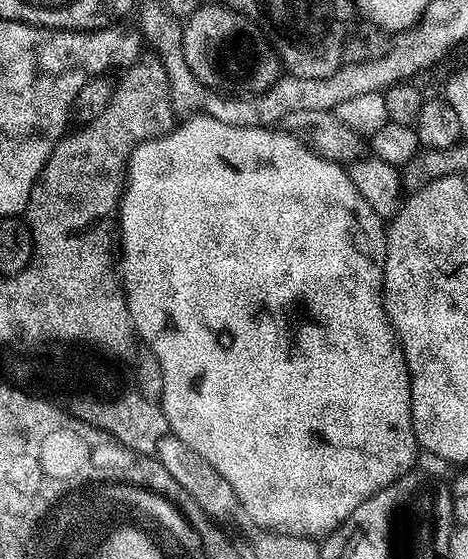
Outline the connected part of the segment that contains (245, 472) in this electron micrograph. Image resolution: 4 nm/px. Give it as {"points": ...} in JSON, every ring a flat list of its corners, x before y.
{"points":[[193,114,193,115,190,115,190,116,189,116,189,117,188,117,188,119,186,119,186,120,189,120,189,121,187,121,187,122,186,122,186,124,181,124,181,123,178,123,178,124,177,124,177,125,176,125,176,127,174,127,174,129,173,129,173,131,171,131,171,132,168,132,168,133,167,133,167,134,166,134,166,135,165,135,165,136,160,136,160,137,159,137,159,138,155,138,155,139,154,139,154,140,145,140,145,141,143,141,143,143,142,143,142,144,140,144,140,145,139,145,139,147,137,147,137,149,135,149,135,151,133,151,133,152,132,152,132,154,131,154,131,155,130,155,130,156,129,156,129,167,128,167,128,169,127,169,127,171,126,171,126,173,125,173,125,186,124,186,124,189,123,189,123,191,122,191,122,193,121,193,121,206,120,206,120,209,119,209,119,275,120,275,120,278,121,278,121,286,122,286,122,288,124,288,124,290,125,290,125,301,126,301,126,302,127,302,127,306,128,306,128,307,129,307,129,313,130,313,130,314,131,314,131,318,132,318,132,319,133,319,133,328,134,328,134,330,135,330,135,331,136,331,136,332,137,332,137,335,138,335,138,337,140,337,140,339,141,339,141,340,142,340,142,341,143,341,143,344,144,344,144,347,145,347,145,348,146,348,146,349,148,349,148,351,151,351,151,352,153,352,153,353,154,353,154,354,155,354,155,358,159,358,159,366,163,366,163,394,162,394,162,395,161,395,161,398,160,398,160,401,159,401,159,403,160,403,160,405,161,405,161,409,163,409,163,411,164,411,164,412,165,412,165,417,166,417,166,418,167,418,167,422,168,422,168,423,169,423,169,431,170,431,170,433,172,433,172,435,174,435,174,436,176,436,176,437,177,437,177,439,178,439,178,440,181,440,181,441,183,441,183,442,184,442,184,443,185,443,185,445,186,445,186,446,187,446,187,447,189,447,189,448,190,448,190,449,191,449,191,450,195,450,195,454,199,454,199,455,200,455,200,456,202,456,202,458,203,458,203,459,204,459,204,460,206,460,206,461,207,461,207,462,211,462,211,466,215,466,215,470,219,470,219,474,223,474,223,478,227,478,227,482,231,482,231,490,235,490,235,494,236,494,236,495,237,495,237,497,238,497,238,498,239,498,239,502,240,502,240,503,241,503,241,507,242,507,242,509,243,509,243,512,244,512,244,515,245,515,245,516,246,516,246,517,247,517,247,516,248,516,248,515,249,515,249,516,250,516,250,518,251,518,251,519,253,519,253,520,254,520,254,522,255,522,255,523,257,523,257,524,258,524,258,526,259,526,259,527,258,527,258,529,261,529,261,530,268,530,268,531,270,531,270,532,282,532,282,533,283,533,283,534,291,534,291,535,292,535,292,536,307,536,307,537,310,537,310,538,324,538,324,537,326,537,326,536,328,536,328,535,329,535,329,533,331,533,331,532,334,532,334,530,336,530,336,529,337,529,337,527,338,527,338,526,340,526,340,525,341,525,341,523,342,523,342,522,344,522,344,521,345,521,345,520,346,520,346,519,347,519,347,518,348,518,348,517,349,517,349,515,350,515,350,514,351,514,351,513,352,513,352,512,354,512,354,511,355,511,355,510,356,510,356,508,358,508,358,506,360,506,360,505,361,505,361,504,362,504,362,503,363,503,363,502,367,502,367,498,371,498,371,497,372,497,372,496,374,496,374,495,375,495,375,493,376,493,376,492,378,492,378,491,379,491,379,490,383,490,383,489,384,489,384,488,386,488,386,487,387,487,387,486,391,486,391,485,392,485,392,484,394,484,394,483,395,483,395,482,396,482,396,480,398,480,398,479,399,479,399,478,400,478,400,476,404,476,404,475,405,475,405,473,406,473,406,472,408,472,408,471,410,471,410,469,412,469,412,468,413,468,413,467,414,467,414,464,415,464,415,461,416,461,416,459,417,459,417,453,418,453,418,451,419,451,419,445,418,445,418,443,417,443,417,436,416,436,416,434,414,434,414,433,413,433,413,411,412,411,412,410,411,410,411,382,410,382,410,381,409,381,409,367,408,367,408,366,407,366,407,362,406,362,406,361,405,361,405,352,404,352,404,351,403,351,403,349,402,349,402,348,401,348,401,342,400,342,400,340,398,340,398,338,397,338,397,333,396,333,396,332,394,332,394,330,393,330,393,324,392,324,392,323,391,323,391,321,390,321,390,320,389,320,389,316,388,316,388,315,387,315,387,314,386,314,386,313,385,313,385,298,384,298,384,295,383,295,383,289,384,289,384,286,385,286,385,255,386,255,386,254,387,254,387,246,386,246,386,245,385,245,385,242,386,242,386,239,387,239,387,228,386,228,386,225,385,225,385,224,384,224,384,223,383,223,383,220,382,220,382,217,380,217,380,216,377,216,377,215,376,215,376,214,375,214,375,210,371,210,371,206,367,206,367,202,363,202,363,194,359,194,359,190,355,190,355,186,354,186,354,185,353,185,353,183,352,183,352,182,351,182,351,178,350,178,350,177,349,177,349,174,348,174,348,171,346,171,346,169,345,169,345,168,344,168,344,167,342,167,342,165,340,165,340,164,336,164,336,163,335,163,335,162,331,162,331,161,330,161,330,160,328,160,328,159,327,159,327,158,323,158,323,157,322,157,322,156,321,156,321,155,319,155,319,154,318,154,318,153,317,153,317,152,314,152,314,151,313,151,313,149,312,149,312,148,311,148,311,147,310,147,310,146,309,146,309,145,308,145,308,144,305,144,305,143,304,143,304,141,302,141,302,140,301,140,301,139,300,139,300,137,298,137,298,136,295,136,295,135,293,135,293,133,291,133,291,132,287,132,287,131,284,131,284,130,278,130,278,129,277,129,277,128,276,128,276,127,273,127,273,126,270,126,270,127,268,127,268,128,244,128,244,127,243,127,243,126,231,126,231,125,230,125,230,124,228,124,228,123,227,123,227,122,219,122,219,121,218,121,218,120,216,120,216,119,215,119,215,118,211,118,211,117,210,117,210,116,206,116,206,115,204,115,204,114]]}

